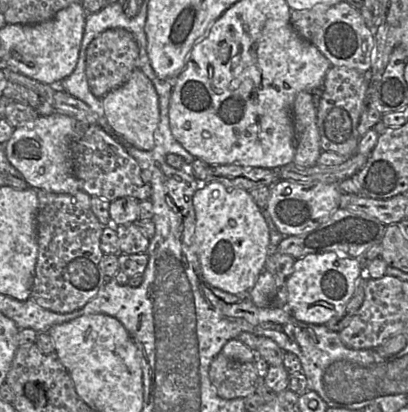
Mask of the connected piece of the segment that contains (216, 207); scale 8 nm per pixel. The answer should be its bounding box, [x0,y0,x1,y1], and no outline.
[192,182,271,294]

